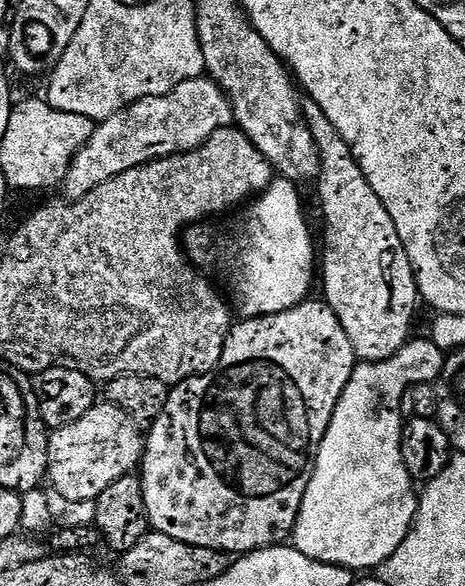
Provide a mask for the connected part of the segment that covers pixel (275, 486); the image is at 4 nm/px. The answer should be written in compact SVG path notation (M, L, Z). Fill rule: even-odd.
M304 301L298 303L293 309L282 311L276 315L262 315L259 319L248 319L234 324L233 330L227 336L227 348L223 351L223 363L231 366L219 380L215 387L208 389L204 395L195 395L175 415L171 423L171 436L167 444L160 451L146 456L142 464L144 479L142 481L142 495L145 498L145 515L151 518L156 532L168 535L185 545L204 547L213 551L221 551L232 557L242 556L244 553L259 551L263 547L283 545L292 538L295 523L299 519L299 510L311 481L311 472L315 470L315 458L319 452L321 441L325 437L327 427L331 423L331 415L343 390L349 385L351 374L357 366L357 356L349 337L337 313L326 302L311 303Z

